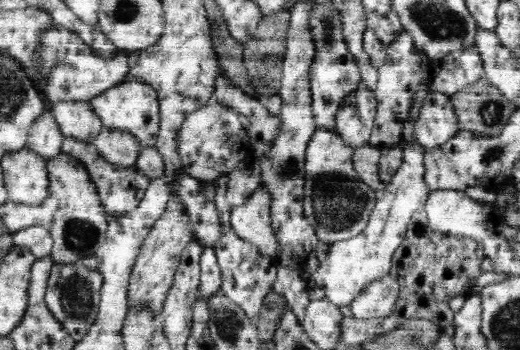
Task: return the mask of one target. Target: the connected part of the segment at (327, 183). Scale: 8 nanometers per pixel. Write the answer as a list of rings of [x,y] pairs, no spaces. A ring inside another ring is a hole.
[[[317,127],[310,136],[304,150],[305,165],[305,211],[310,224],[316,229],[319,239],[323,243],[337,242],[357,237],[359,232],[367,226],[369,216],[373,211],[379,193],[366,185],[352,167],[352,147],[346,145],[341,137],[333,130]]]

